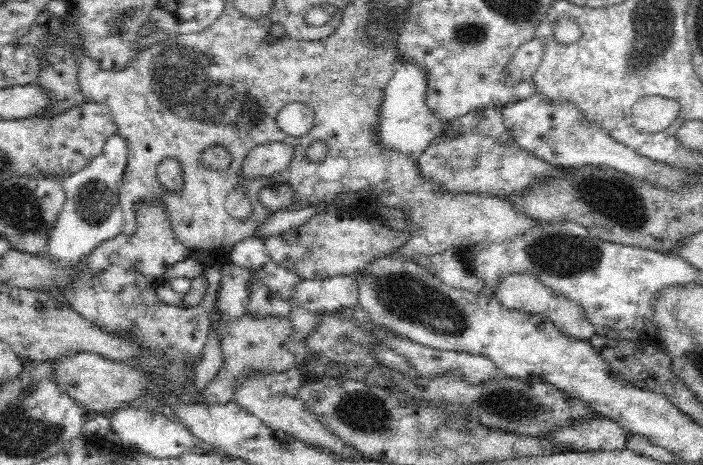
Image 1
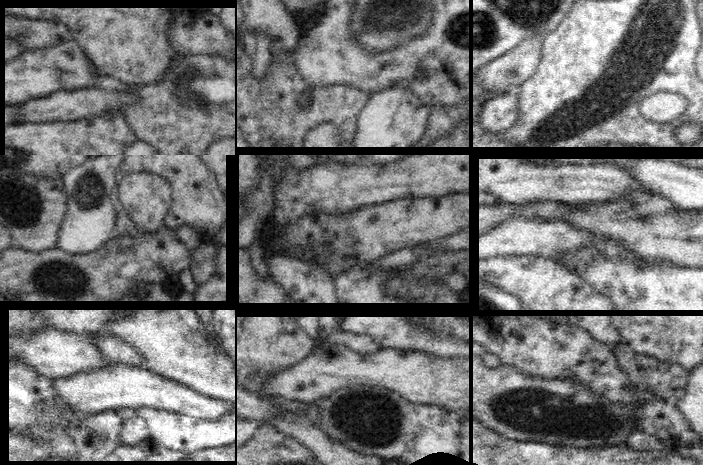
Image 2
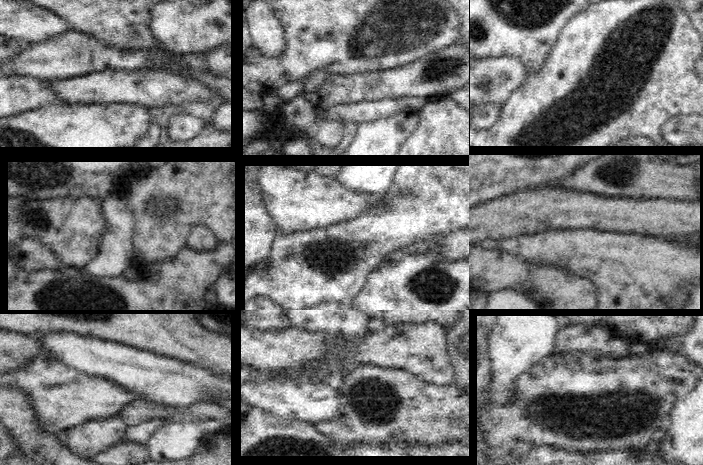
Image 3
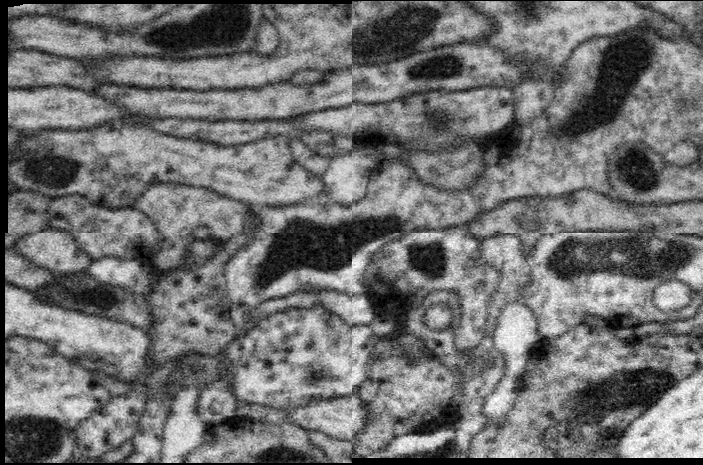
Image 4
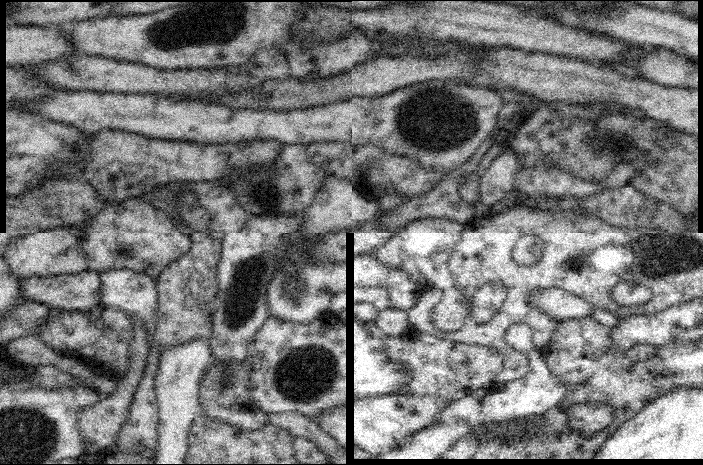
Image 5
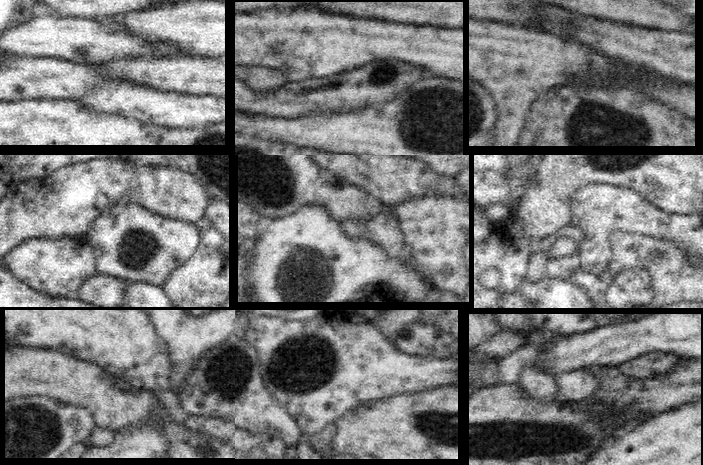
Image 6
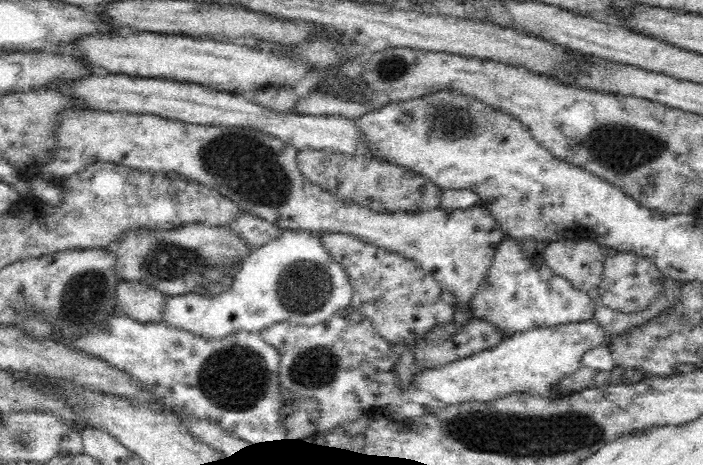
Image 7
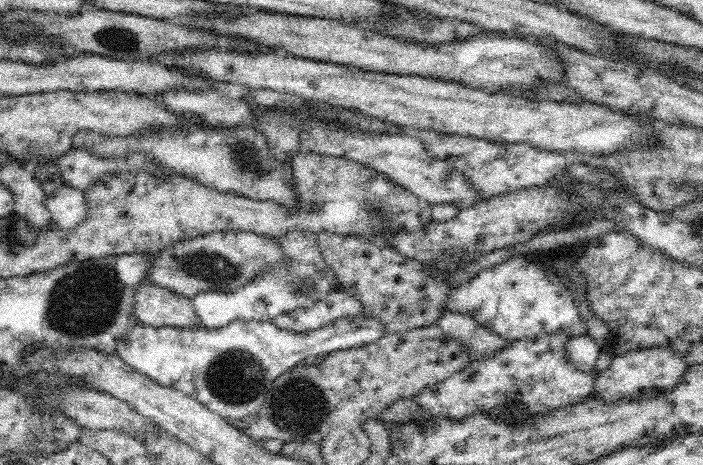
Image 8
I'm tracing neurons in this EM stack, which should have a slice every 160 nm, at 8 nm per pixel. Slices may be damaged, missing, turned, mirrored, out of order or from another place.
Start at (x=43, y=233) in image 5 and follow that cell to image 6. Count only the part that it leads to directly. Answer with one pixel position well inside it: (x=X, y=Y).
(x=57, y=267)

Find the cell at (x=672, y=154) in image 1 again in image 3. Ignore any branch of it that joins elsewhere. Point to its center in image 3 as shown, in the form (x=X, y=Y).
(x=625, y=67)

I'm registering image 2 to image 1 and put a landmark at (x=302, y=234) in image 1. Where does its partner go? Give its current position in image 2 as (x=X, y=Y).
(x=306, y=226)

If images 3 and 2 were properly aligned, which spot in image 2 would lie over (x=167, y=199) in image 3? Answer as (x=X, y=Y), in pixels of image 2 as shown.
(x=151, y=184)

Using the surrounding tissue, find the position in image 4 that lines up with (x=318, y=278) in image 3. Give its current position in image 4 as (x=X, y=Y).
(x=313, y=266)

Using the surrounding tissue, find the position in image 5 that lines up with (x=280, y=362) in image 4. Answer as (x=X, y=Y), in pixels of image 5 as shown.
(x=269, y=363)

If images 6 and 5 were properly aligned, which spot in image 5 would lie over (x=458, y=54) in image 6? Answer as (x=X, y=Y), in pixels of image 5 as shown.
(x=458, y=53)

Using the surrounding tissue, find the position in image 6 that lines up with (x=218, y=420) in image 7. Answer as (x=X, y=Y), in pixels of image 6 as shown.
(x=223, y=413)

